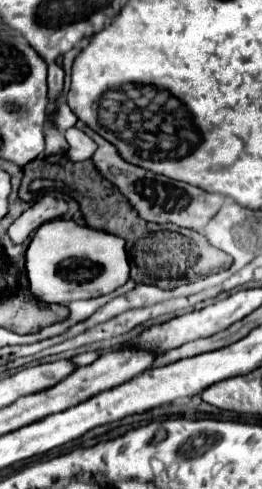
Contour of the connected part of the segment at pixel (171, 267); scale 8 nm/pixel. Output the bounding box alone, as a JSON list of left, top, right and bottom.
[29,155,233,289]

